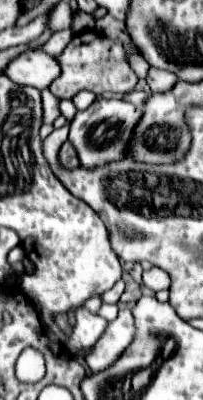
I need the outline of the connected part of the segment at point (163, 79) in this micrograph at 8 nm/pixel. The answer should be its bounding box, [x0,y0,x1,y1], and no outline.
[146,67,178,93]

